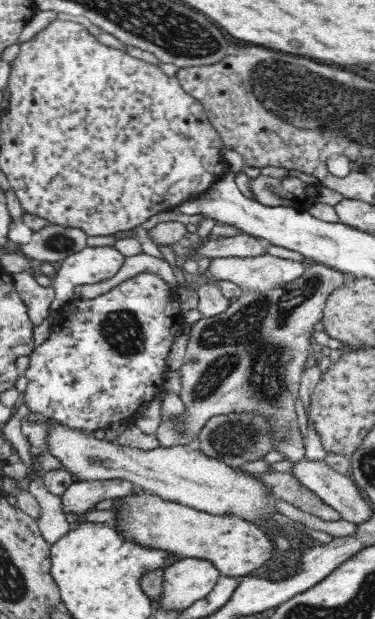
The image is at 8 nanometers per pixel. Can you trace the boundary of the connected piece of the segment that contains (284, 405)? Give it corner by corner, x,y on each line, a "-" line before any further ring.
325,264
305,266
302,277
298,277
282,288
270,289
266,293
245,292
238,298
233,298
228,310
216,317
203,317
192,324
192,335
185,353
185,363
182,369
182,389
180,397
188,409
183,425
186,435
179,435
172,420
162,417
155,438
159,447
168,448
176,445
184,446
200,434
204,424
212,416
226,415
236,411
255,411
267,420
272,419
272,429
275,425
276,435
272,432
272,441
276,442
276,451
284,453
288,461
299,462
305,457
305,445
302,433
296,420
296,399
298,399
300,379
305,369
306,359
310,355
311,339
314,327
322,321
326,301
330,293
344,283
344,275
335,268

